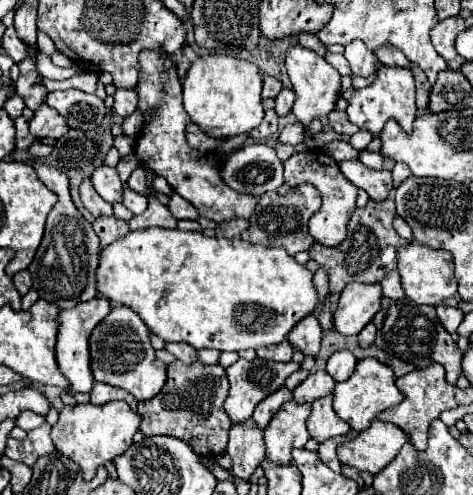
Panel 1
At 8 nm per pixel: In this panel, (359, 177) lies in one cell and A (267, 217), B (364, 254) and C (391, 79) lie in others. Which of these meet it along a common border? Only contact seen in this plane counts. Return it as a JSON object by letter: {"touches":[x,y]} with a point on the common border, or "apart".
{"A":"apart","B":{"touches":[379,201]},"C":"apart"}

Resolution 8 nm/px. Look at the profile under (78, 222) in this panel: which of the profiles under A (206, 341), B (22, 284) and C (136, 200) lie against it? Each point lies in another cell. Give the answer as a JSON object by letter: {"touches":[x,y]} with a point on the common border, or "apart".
{"A":{"touches":[96,271]},"B":{"touches":[31,277]},"C":"apart"}

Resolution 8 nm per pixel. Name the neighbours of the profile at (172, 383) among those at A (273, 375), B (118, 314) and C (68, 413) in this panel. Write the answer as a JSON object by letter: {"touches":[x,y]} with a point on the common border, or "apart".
{"A":{"touches":[226,397]},"B":{"touches":[158,391]},"C":{"touches":[140,419]}}

